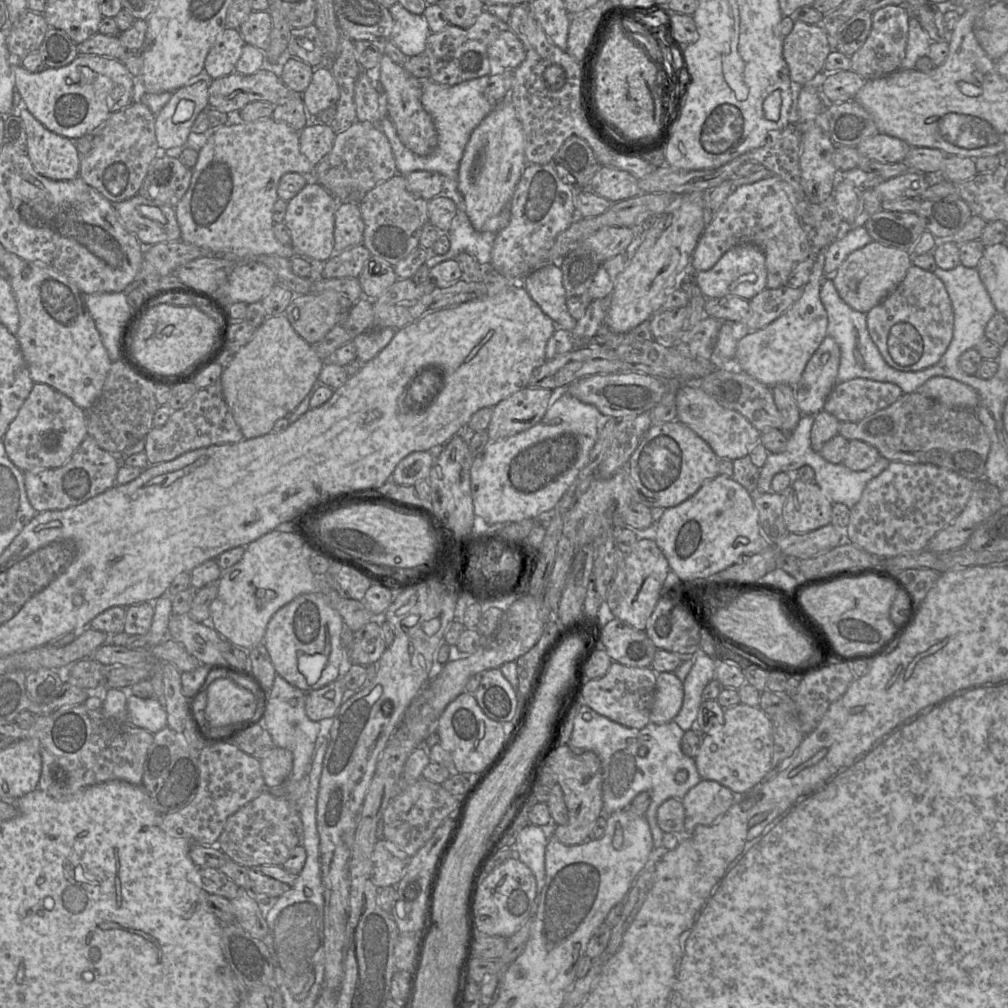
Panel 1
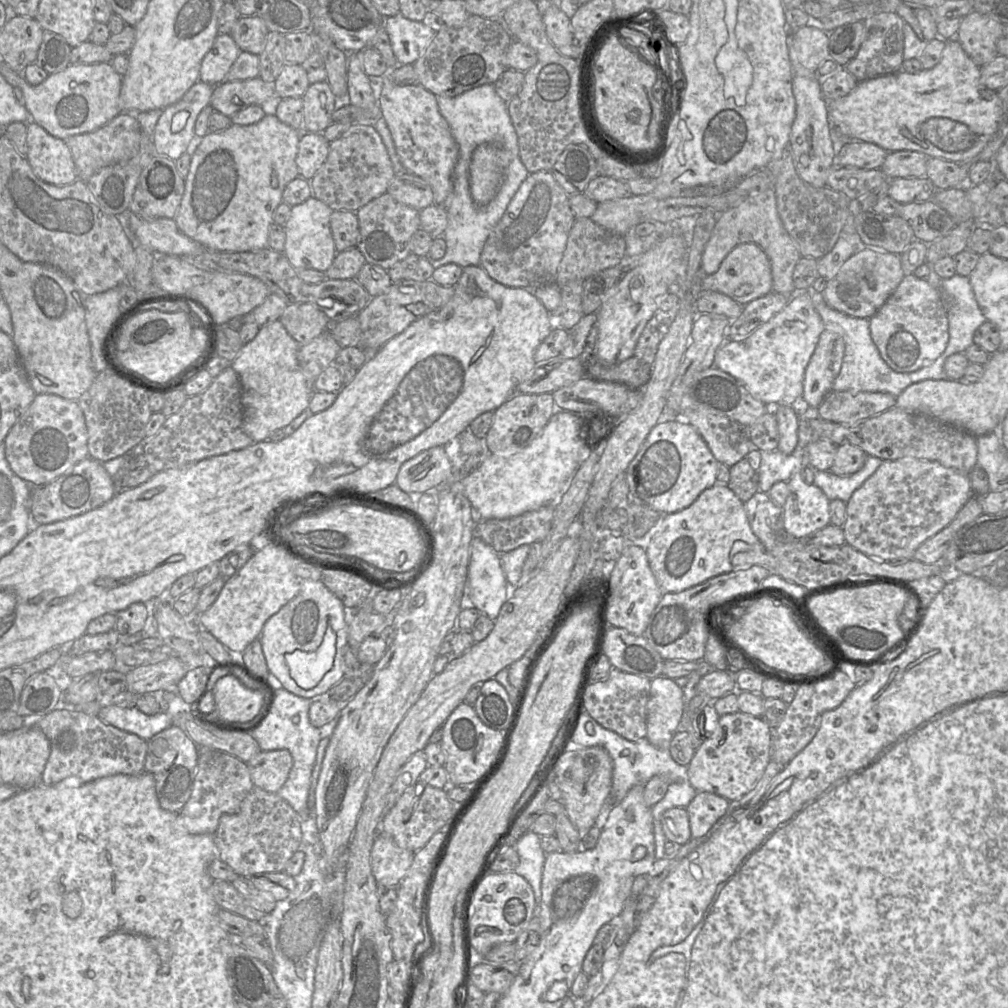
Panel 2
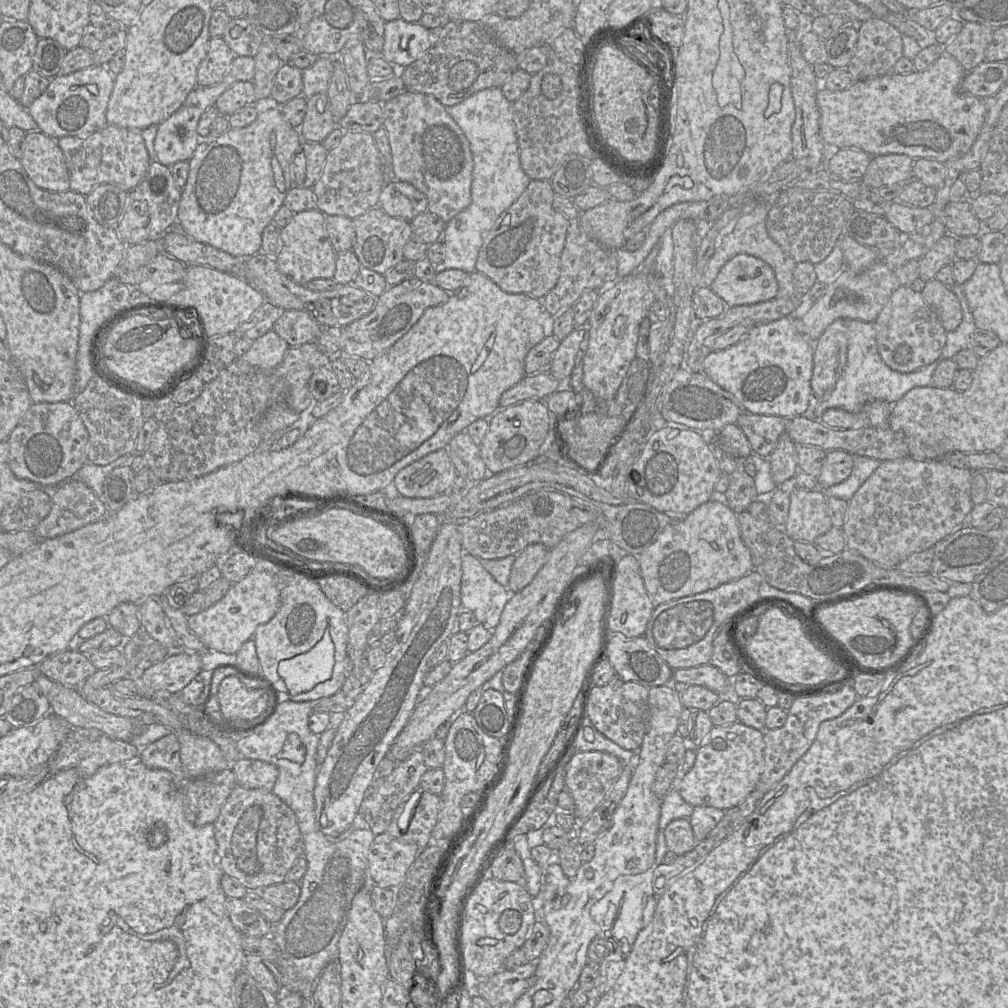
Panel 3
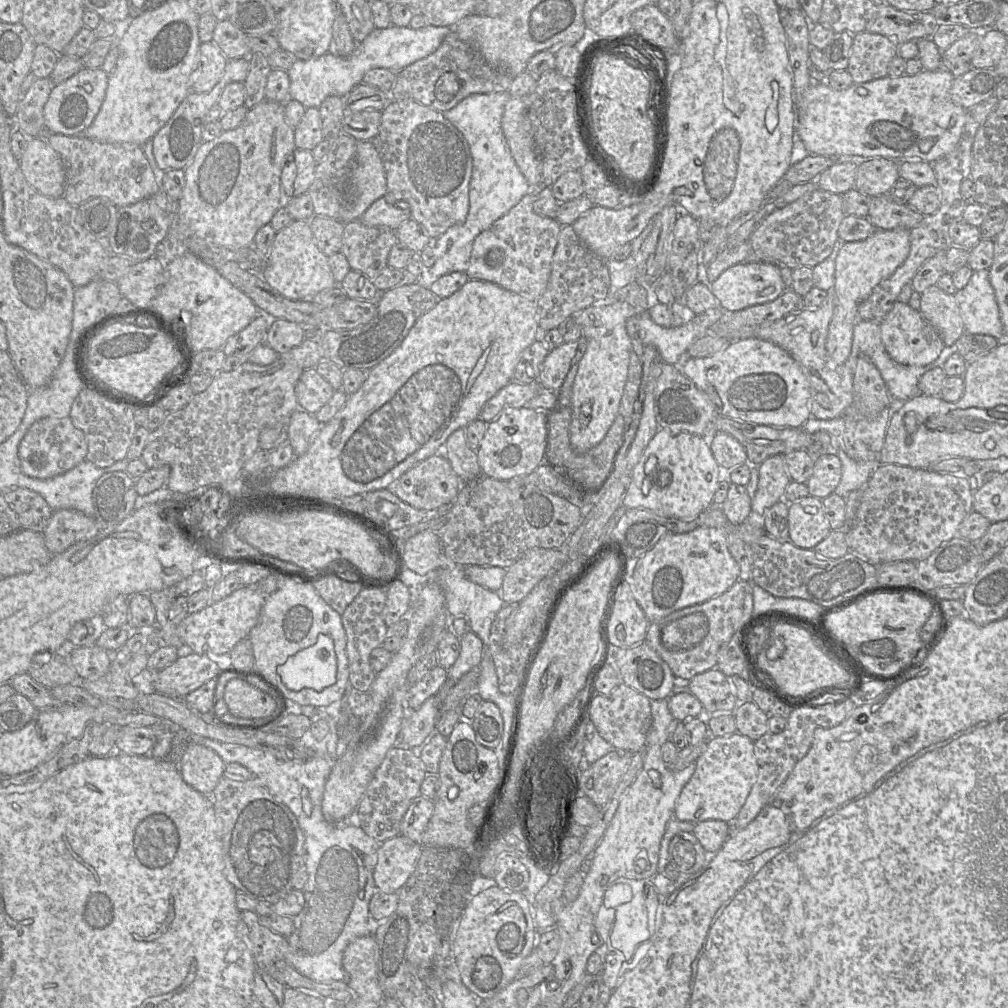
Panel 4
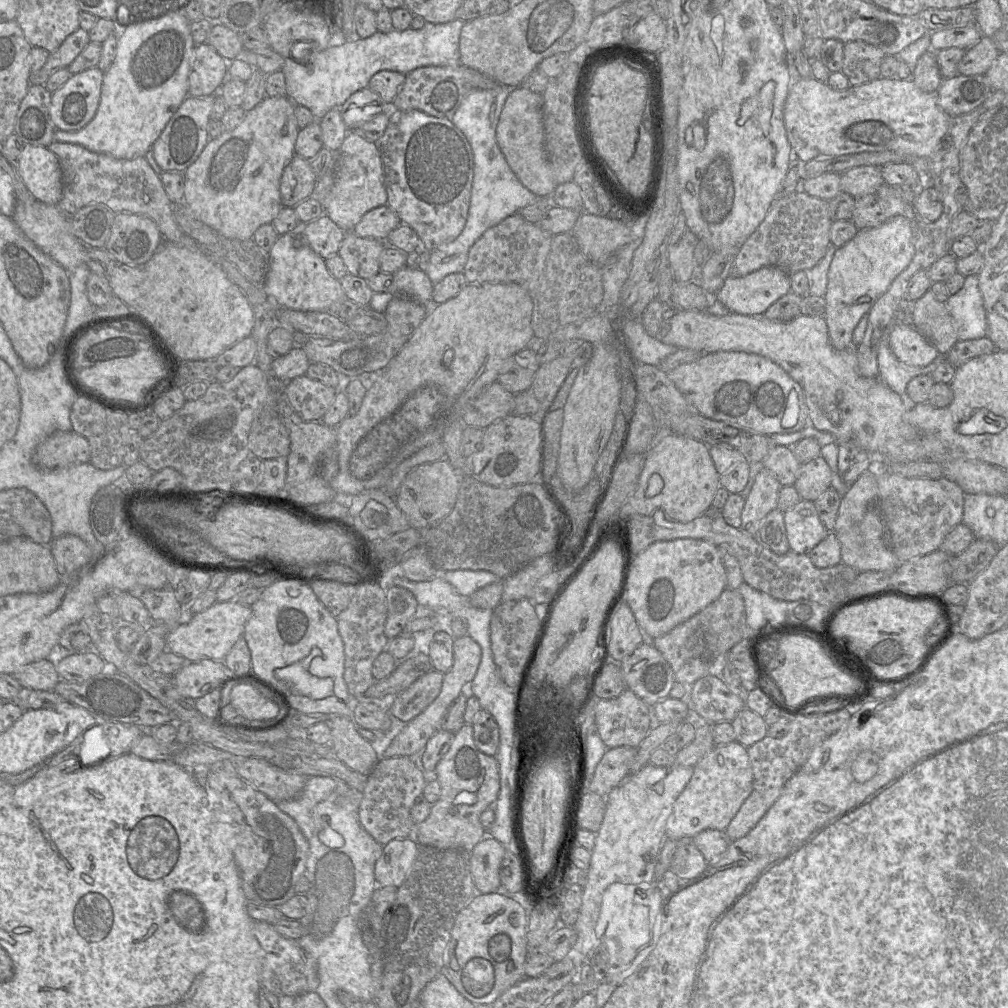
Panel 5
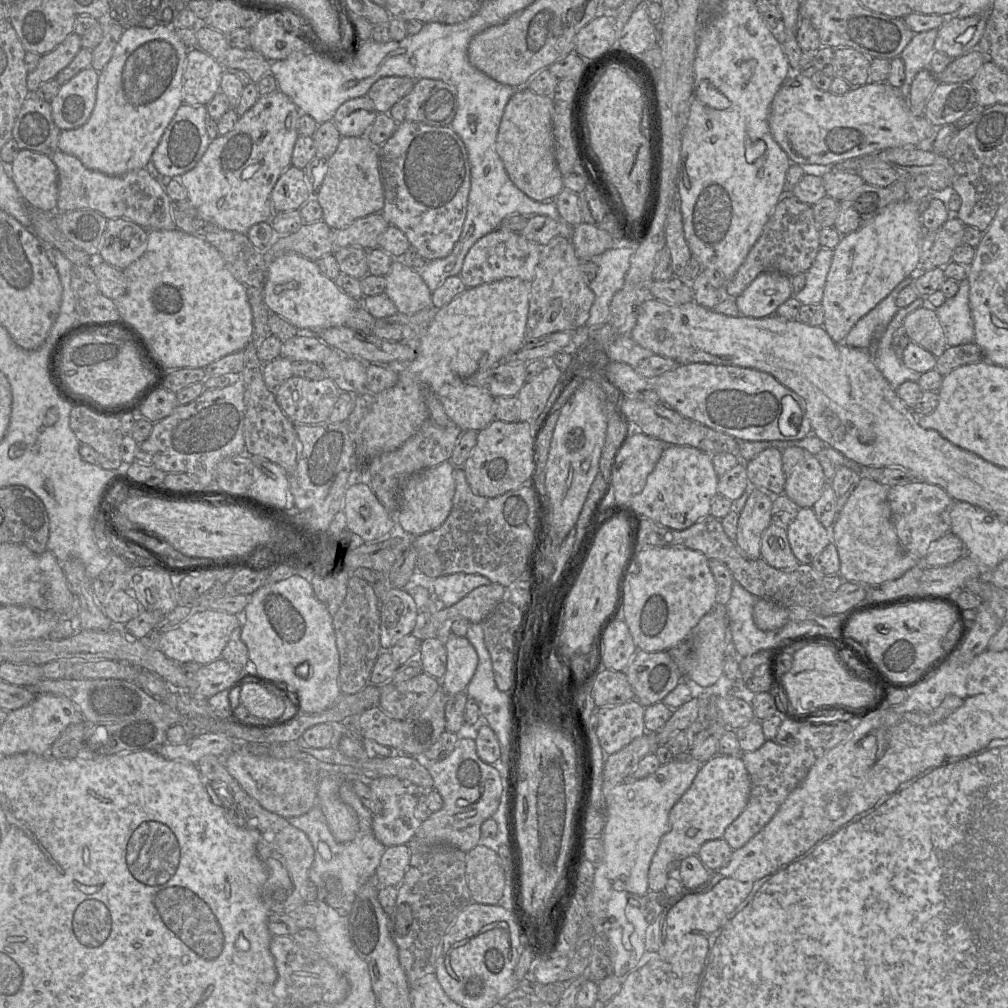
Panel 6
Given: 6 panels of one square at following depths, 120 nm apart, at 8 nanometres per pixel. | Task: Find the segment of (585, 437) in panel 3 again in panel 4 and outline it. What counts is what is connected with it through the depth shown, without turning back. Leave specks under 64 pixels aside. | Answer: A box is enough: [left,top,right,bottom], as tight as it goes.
[550,407,626,499]

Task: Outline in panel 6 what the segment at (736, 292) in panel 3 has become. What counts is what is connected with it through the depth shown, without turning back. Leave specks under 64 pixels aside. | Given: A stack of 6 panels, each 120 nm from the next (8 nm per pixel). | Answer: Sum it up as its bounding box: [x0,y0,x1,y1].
[735,271,793,318]

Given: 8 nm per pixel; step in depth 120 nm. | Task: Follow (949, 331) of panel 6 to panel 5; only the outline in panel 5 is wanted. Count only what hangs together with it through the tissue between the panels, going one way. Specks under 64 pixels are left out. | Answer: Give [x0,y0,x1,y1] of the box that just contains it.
[945,275,987,341]

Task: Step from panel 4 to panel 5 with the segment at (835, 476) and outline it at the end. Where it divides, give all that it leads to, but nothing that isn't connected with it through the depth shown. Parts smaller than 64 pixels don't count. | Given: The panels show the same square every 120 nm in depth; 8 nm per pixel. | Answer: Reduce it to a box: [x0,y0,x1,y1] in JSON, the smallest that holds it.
[793,456,833,502]

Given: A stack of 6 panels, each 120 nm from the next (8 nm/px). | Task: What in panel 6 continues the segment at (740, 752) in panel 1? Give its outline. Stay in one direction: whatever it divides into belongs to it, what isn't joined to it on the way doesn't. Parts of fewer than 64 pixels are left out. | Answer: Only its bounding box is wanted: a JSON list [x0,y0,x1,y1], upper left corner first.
[648,754,750,891]

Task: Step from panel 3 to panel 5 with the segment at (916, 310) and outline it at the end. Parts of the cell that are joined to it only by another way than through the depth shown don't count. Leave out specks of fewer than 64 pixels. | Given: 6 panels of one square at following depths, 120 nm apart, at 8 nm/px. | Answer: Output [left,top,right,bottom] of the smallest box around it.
[889,323,940,366]

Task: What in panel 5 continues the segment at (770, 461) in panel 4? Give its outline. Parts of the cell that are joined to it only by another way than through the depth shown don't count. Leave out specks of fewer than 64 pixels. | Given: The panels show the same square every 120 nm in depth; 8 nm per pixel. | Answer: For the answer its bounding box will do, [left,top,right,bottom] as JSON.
[742,467,781,537]

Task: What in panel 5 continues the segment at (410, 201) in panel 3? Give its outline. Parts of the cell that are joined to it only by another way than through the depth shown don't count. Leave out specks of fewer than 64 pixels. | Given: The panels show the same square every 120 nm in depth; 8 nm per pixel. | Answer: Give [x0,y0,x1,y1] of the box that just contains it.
[352,204,400,241]

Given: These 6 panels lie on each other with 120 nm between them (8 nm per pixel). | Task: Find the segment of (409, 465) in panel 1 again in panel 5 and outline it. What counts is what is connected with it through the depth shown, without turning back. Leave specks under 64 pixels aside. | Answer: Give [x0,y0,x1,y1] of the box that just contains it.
[395,458,460,530]

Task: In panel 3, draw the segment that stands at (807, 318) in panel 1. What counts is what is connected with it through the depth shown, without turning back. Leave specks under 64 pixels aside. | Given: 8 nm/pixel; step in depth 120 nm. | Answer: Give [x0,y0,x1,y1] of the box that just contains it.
[701,316,814,416]

